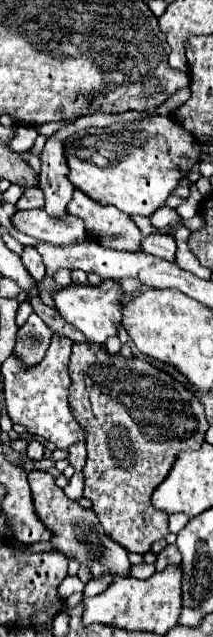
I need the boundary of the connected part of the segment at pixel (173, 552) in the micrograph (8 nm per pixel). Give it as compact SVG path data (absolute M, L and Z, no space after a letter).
M175 543L167 545L167 547L157 555L155 569L157 569L157 571L163 571L167 565L181 565L181 553L179 553L179 549L177 549Z

